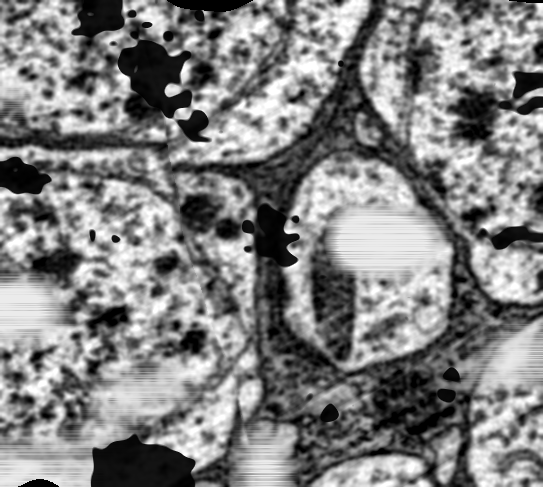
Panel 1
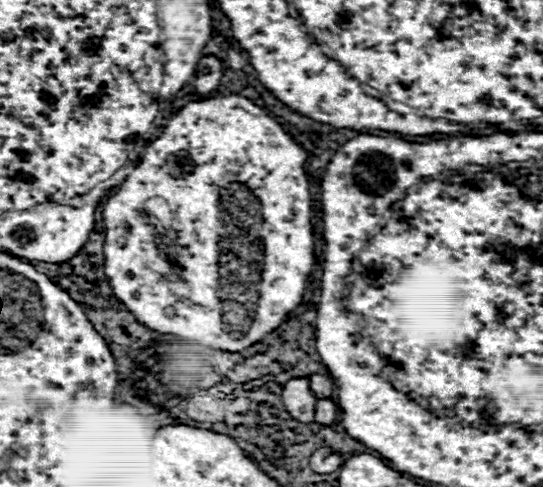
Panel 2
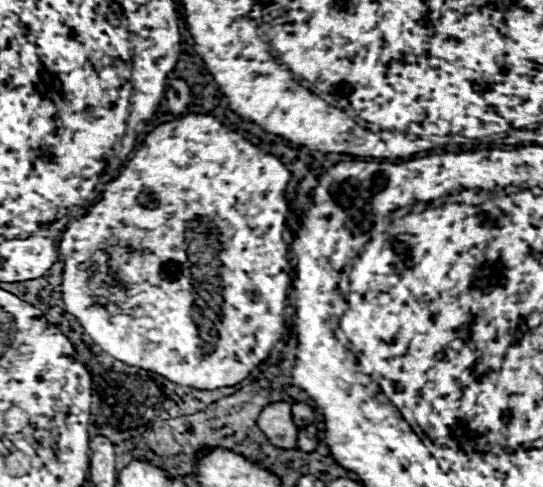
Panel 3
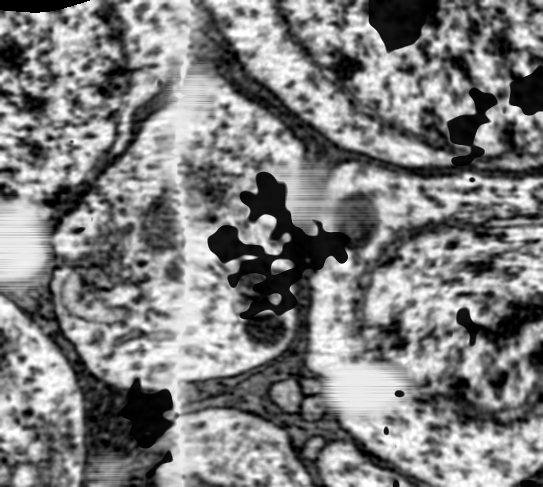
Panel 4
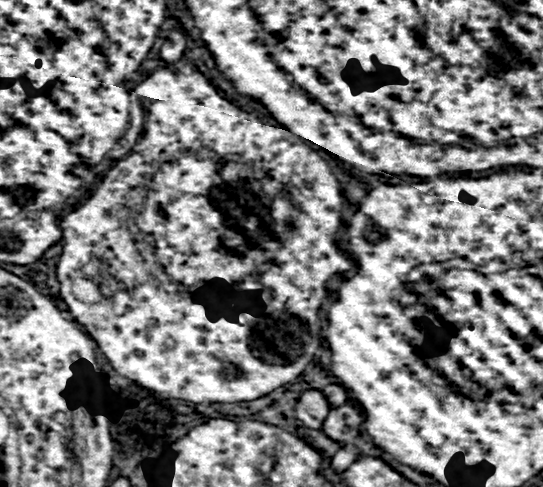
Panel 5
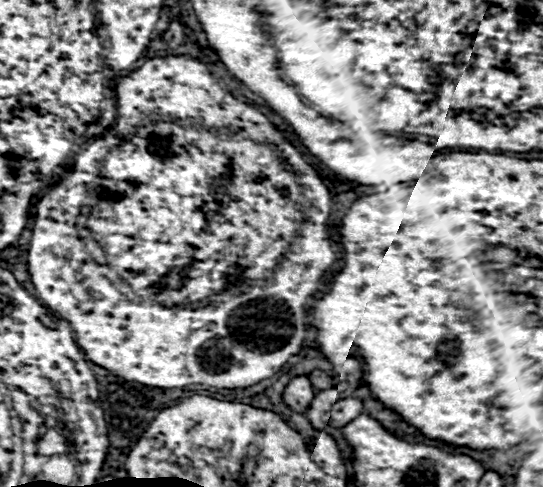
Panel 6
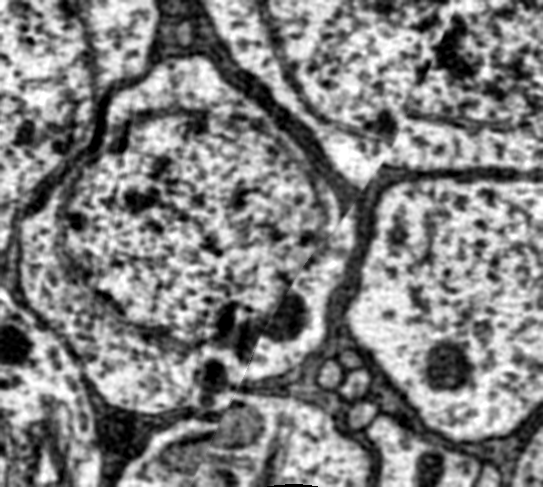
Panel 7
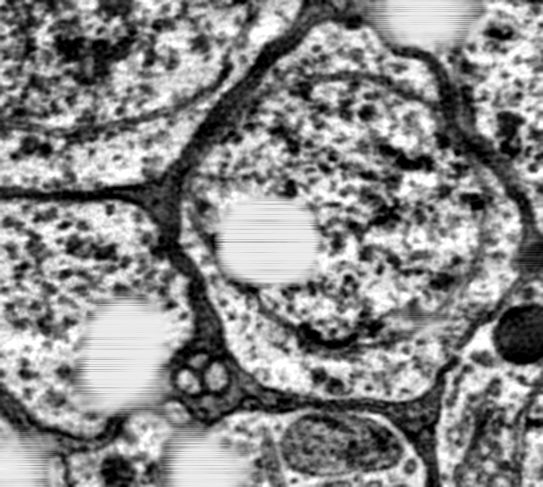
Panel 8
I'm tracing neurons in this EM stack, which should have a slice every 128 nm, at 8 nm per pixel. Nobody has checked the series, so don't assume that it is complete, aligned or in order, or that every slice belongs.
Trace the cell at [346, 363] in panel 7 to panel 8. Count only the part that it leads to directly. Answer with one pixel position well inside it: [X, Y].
[197, 361]

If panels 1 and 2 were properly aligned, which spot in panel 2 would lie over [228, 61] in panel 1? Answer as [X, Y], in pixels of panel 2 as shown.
[344, 23]

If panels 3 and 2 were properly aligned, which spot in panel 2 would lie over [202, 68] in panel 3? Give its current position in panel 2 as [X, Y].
[233, 32]

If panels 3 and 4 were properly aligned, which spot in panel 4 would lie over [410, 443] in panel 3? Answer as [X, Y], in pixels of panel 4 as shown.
[403, 420]

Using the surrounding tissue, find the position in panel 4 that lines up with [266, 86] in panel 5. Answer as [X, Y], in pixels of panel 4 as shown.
[290, 67]

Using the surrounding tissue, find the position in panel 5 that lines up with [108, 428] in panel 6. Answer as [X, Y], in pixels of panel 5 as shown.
[121, 445]

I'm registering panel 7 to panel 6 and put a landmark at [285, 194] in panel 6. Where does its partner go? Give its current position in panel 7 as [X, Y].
[283, 205]

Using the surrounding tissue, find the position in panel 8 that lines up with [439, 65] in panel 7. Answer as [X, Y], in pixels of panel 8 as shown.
[111, 79]

